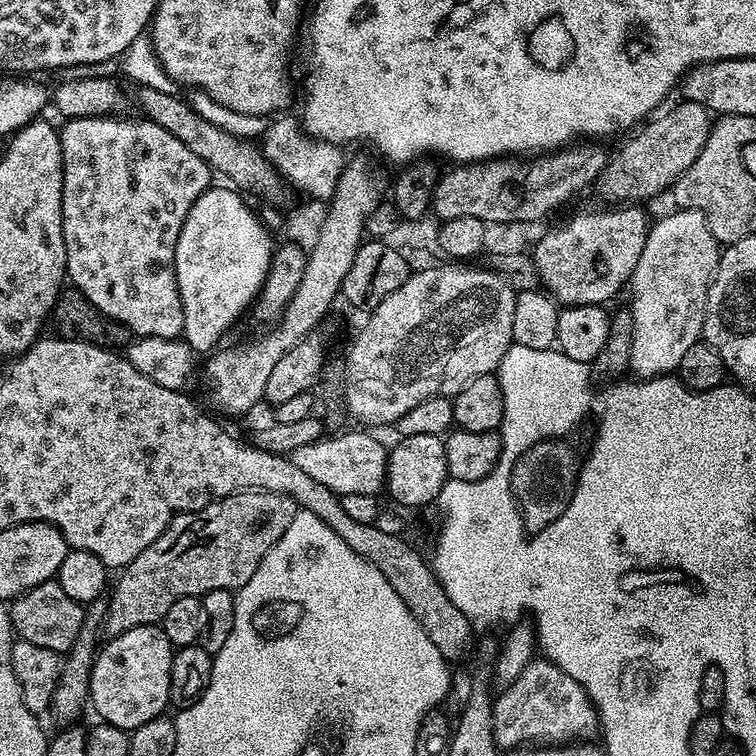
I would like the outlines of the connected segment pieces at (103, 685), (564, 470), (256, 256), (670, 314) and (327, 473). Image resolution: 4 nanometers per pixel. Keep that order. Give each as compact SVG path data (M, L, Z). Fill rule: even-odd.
M155 624L134 626L122 634L111 637L109 644L99 649L90 674L90 708L97 712L105 724L133 733L151 719L165 715L170 701L170 666L173 646L166 638L163 627Z
M563 439L543 440L528 449L519 462L512 467L512 495L529 529L539 530L554 522L566 510L572 492L576 488L578 456Z
M210 186L195 200L175 247L175 280L182 299L182 339L196 354L211 353L235 326L236 319L253 307L274 251L271 235L259 215L248 208L239 191L223 187Z
M681 208L672 210L669 216L664 216L660 221L653 223L648 229L648 237L646 238L646 246L642 246L642 258L638 258L638 266L634 266L634 274L630 281L630 292L632 288L632 305L630 311L632 314L632 345L630 346L630 372L633 377L641 380L652 380L656 376L667 376L675 373L679 369L686 350L690 350L690 346L701 343L702 333L704 330L704 307L708 301L708 287L712 285L712 275L716 272L716 267L720 265L720 254L722 246L714 238L714 234L710 234L710 226L706 226L704 215L701 212L695 212L689 208Z
M371 431L344 432L341 436L329 435L314 441L310 446L298 446L298 450L290 453L290 459L298 470L303 470L314 482L326 486L337 496L346 494L370 494L376 496L385 487L388 479L388 453L380 440L371 436Z

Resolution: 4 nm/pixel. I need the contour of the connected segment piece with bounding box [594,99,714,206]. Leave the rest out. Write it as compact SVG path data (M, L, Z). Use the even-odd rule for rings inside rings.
M681 99L679 103L669 112L653 115L639 131L632 134L637 136L629 135L629 140L617 150L616 156L614 152L609 159L594 185L601 198L609 200L609 205L636 206L644 202L640 200L652 200L663 192L665 195L677 178L694 166L694 158L702 154L702 146L706 146L714 120L708 109L698 102Z

